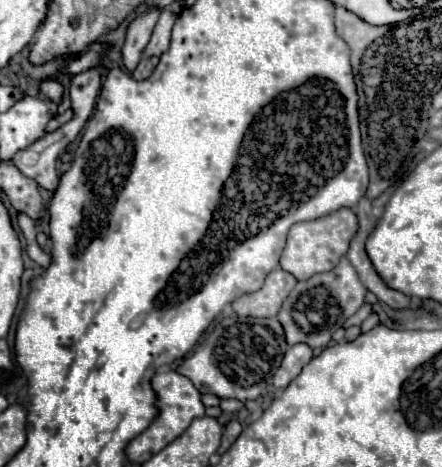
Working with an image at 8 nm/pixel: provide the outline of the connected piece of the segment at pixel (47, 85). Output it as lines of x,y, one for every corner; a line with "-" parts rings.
48,77
40,83
40,93
52,101
60,101
64,93
64,85
60,83
58,77

